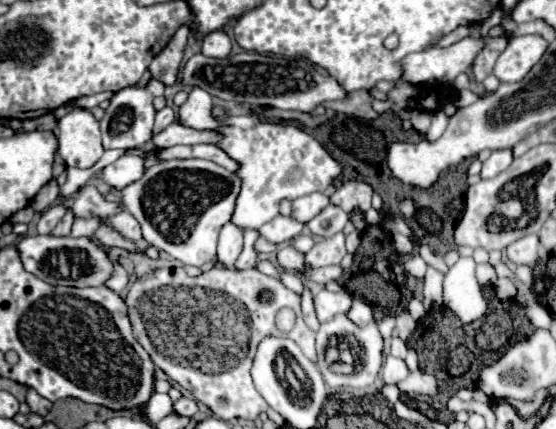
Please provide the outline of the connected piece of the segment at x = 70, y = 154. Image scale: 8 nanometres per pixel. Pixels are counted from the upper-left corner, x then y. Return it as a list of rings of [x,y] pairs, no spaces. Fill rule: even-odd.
[[[76,110],[60,118],[58,126],[58,154],[66,166],[92,168],[104,152],[98,120],[88,110]]]

